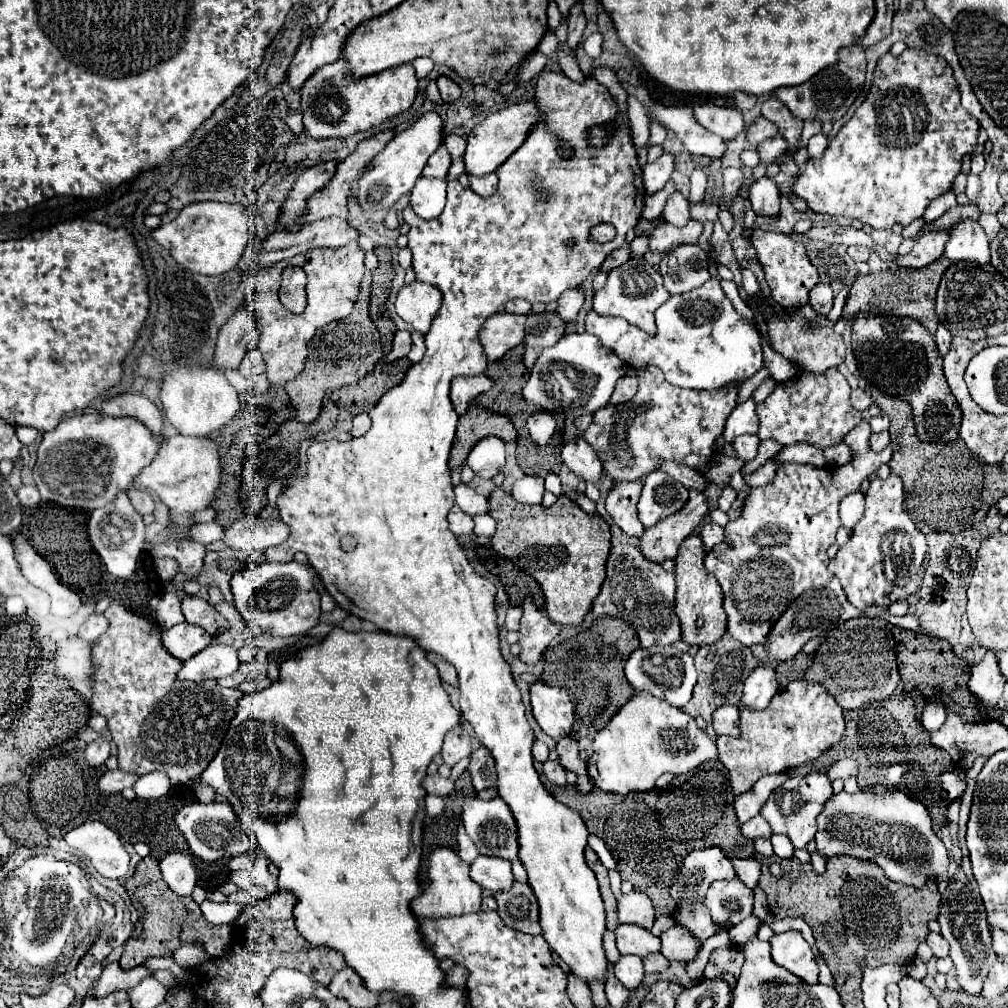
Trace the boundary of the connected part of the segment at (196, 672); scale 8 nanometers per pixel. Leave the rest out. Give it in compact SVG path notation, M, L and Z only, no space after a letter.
M211 643L195 657L187 659L177 673L181 681L201 681L201 679L221 679L235 673L239 667L237 649L221 643Z

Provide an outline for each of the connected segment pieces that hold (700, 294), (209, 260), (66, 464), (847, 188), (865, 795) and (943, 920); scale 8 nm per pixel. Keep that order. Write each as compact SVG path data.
M713 277L693 291L671 295L669 301L657 309L655 337L649 337L625 319L601 317L595 311L587 313L585 327L627 365L655 365L665 373L671 385L685 389L719 389L731 381L745 381L763 367L761 333L749 319L735 311L719 281Z
M209 201L187 205L173 221L153 229L151 237L169 249L171 257L185 269L201 275L217 275L233 269L239 263L243 251L255 237L255 225L247 207Z
M97 413L73 415L43 433L33 479L43 501L93 511L113 501L155 459L159 445L161 441L151 429L137 419L109 415L99 419Z
M905 49L899 57L887 53L877 61L865 101L829 141L825 153L819 159L809 159L791 189L815 213L853 217L873 229L891 229L895 223L909 225L923 217L935 197L951 189L963 155L973 153L977 145L977 131L979 121L959 103L953 71L943 57L925 53L923 49Z
M867 789L855 795L837 793L817 817L817 849L827 857L847 853L877 863L885 875L897 883L921 887L929 877L941 881L949 859L943 841L931 829L931 817L925 805L899 789Z
M949 875L947 883L941 883L941 905L939 905L939 925L941 935L949 943L951 959L957 969L957 981L961 983L963 991L969 995L979 995L983 987L983 979L987 977L989 967L993 961L997 961L997 955L993 953L989 945L989 923L987 913L977 889L975 879L957 879L955 875Z

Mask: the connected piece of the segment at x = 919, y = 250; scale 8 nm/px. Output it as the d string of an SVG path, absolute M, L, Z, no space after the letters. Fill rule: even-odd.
M949 229L929 231L915 241L909 255L905 255L905 257L887 255L887 263L889 263L889 267L911 267L911 269L927 267L929 263L937 261L943 255L947 239L949 239Z

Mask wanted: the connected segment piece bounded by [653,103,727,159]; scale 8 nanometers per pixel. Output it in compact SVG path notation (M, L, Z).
M657 103L653 107L653 119L673 129L691 155L721 159L727 151L727 145L721 137L709 133L693 121L693 113L689 107L663 107Z

